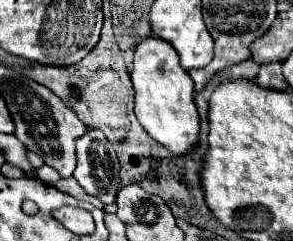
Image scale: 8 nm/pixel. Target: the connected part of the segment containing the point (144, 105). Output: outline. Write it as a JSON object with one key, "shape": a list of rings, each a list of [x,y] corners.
{"shape":[[[146,38],[134,56],[132,66],[132,84],[134,84],[134,112],[138,122],[144,126],[150,138],[168,148],[174,156],[184,156],[198,146],[200,116],[194,106],[194,82],[190,74],[180,66],[176,50],[158,38]]]}

